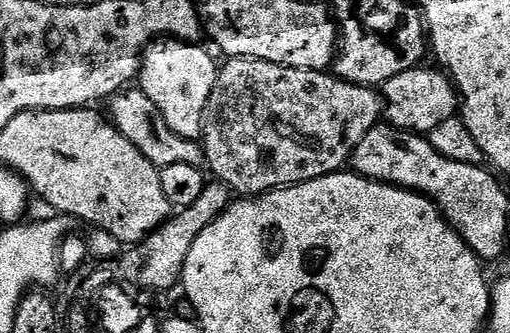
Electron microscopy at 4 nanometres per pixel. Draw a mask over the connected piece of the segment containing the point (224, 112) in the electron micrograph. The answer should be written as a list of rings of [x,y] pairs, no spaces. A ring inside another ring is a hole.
[[[235,57],[224,62],[217,71],[215,79],[215,87],[211,91],[211,99],[207,99],[207,107],[205,115],[201,118],[201,137],[203,138],[203,148],[205,151],[205,165],[225,165],[219,177],[220,184],[225,185],[238,198],[260,197],[263,193],[270,193],[272,189],[285,189],[289,185],[298,185],[304,181],[311,179],[319,179],[326,177],[328,173],[336,173],[346,168],[347,162],[352,158],[355,147],[363,139],[363,135],[367,135],[367,131],[371,131],[374,126],[372,120],[369,121],[369,113],[373,117],[380,118],[383,113],[382,101],[383,97],[380,92],[373,91],[368,97],[366,90],[360,85],[345,81],[343,78],[334,75],[329,71],[320,69],[296,69],[295,67],[287,67],[279,63],[267,63],[266,61],[256,61],[250,57]],[[370,101],[373,106],[368,109],[365,104]]]

